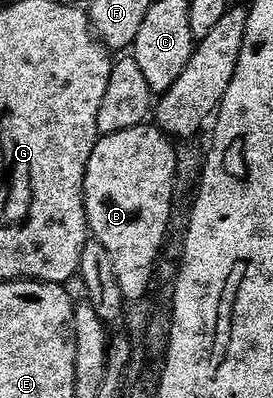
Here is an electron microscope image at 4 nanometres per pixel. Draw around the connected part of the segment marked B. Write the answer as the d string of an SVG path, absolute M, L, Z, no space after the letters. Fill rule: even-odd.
M143 124L101 135L88 156L82 185L86 224L93 238L104 244L104 248L108 248L108 256L112 256L112 268L116 268L116 284L120 284L123 299L146 297L146 291L150 289L154 278L154 265L160 262L166 221L170 219L174 196L175 149L175 143L157 125Z

